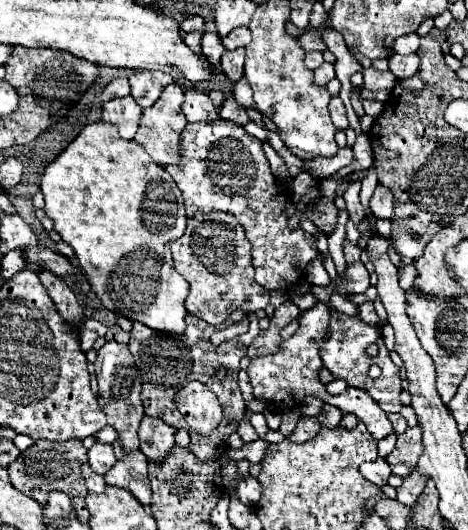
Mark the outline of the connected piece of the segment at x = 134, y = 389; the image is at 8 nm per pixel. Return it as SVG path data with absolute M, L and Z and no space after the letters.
M107 341L99 353L95 365L95 375L99 381L99 405L107 415L107 423L113 425L119 431L119 439L113 443L117 459L123 459L127 453L139 449L139 439L137 439L137 429L143 419L143 405L141 405L141 375L139 369L135 367L133 355L129 353L127 345L117 343L117 341Z

